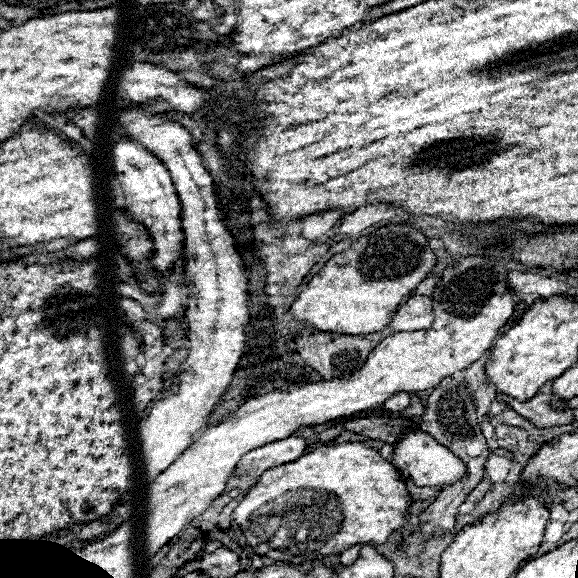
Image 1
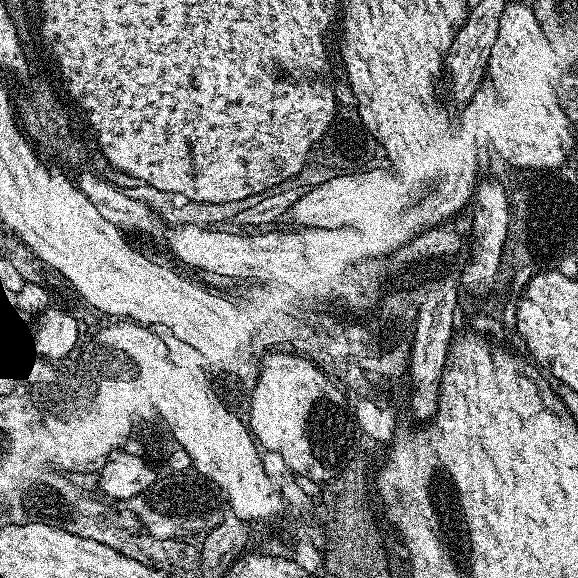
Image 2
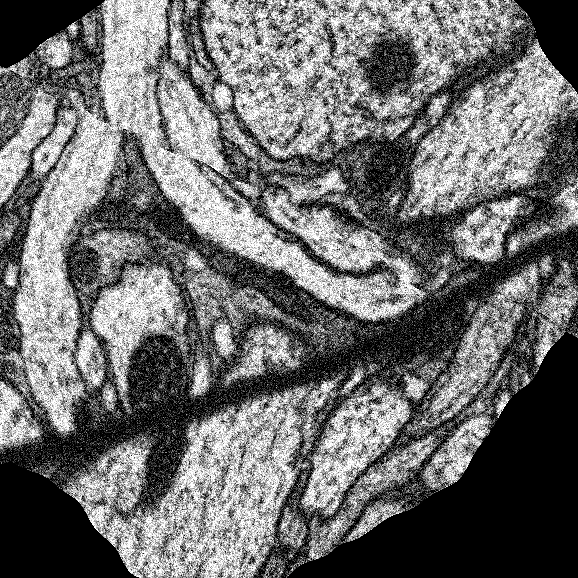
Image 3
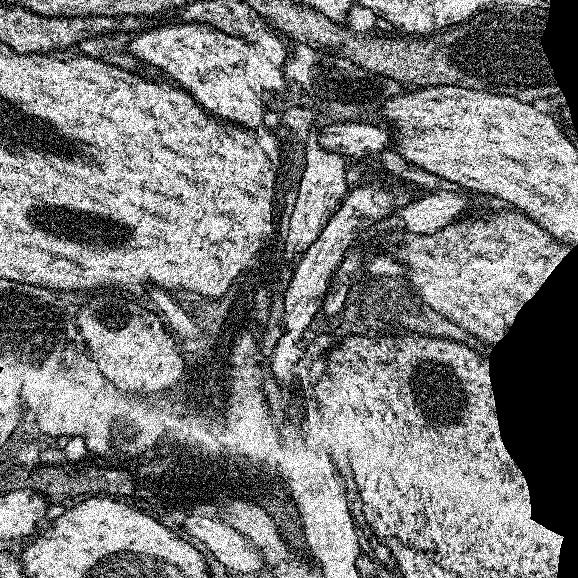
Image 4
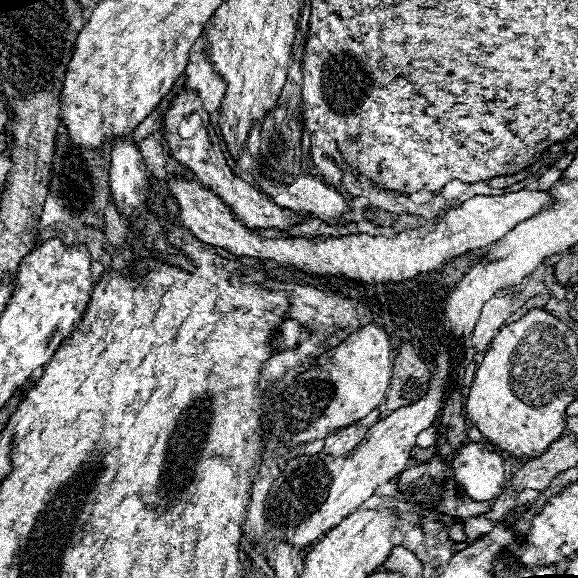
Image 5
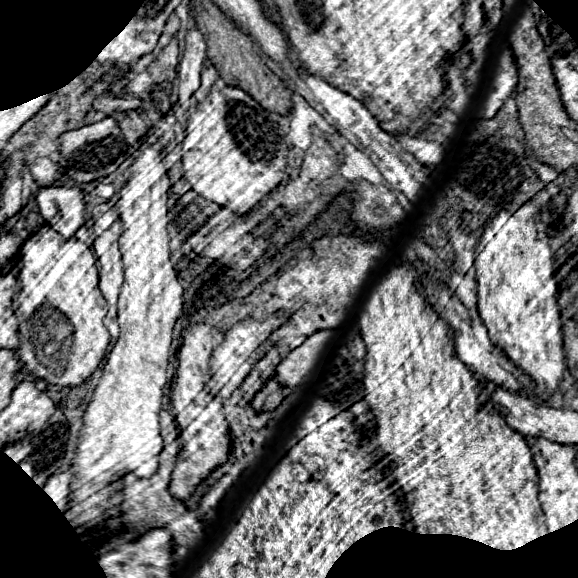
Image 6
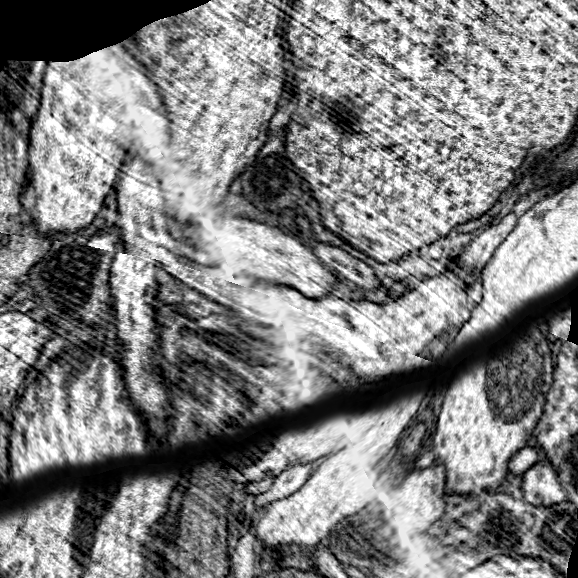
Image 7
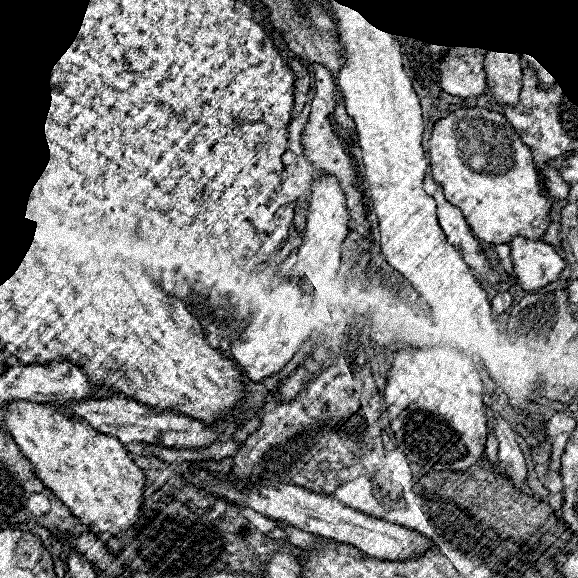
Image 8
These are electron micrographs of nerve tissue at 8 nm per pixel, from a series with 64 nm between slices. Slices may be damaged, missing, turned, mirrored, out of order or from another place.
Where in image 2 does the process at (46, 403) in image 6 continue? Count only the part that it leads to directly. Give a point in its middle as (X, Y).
(52, 334)

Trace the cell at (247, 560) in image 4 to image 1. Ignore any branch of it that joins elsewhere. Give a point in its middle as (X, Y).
(251, 467)

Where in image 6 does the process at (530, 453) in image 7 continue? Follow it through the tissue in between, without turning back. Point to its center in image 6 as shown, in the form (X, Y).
(4, 248)

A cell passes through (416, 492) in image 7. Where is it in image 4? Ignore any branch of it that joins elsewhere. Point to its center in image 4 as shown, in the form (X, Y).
(14, 514)

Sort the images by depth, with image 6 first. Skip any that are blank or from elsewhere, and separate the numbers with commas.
6, 8, 2, 7, 3, 1, 5, 4

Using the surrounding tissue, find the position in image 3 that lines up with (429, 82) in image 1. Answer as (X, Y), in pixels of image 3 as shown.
(231, 470)

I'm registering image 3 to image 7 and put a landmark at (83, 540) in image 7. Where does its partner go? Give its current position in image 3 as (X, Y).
(143, 514)

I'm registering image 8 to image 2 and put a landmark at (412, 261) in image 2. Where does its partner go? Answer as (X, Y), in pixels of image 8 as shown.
(287, 427)

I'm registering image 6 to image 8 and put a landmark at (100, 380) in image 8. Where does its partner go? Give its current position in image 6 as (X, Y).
(464, 383)

